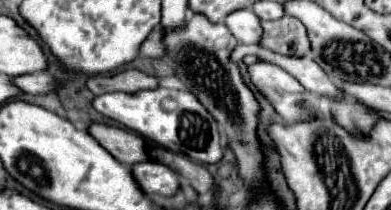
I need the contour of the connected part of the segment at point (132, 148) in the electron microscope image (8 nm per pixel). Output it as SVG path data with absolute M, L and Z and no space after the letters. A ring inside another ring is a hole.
M92 125L90 135L120 163L132 167L136 163L150 161L146 143L140 135L130 133L120 127L108 127L108 125Z

